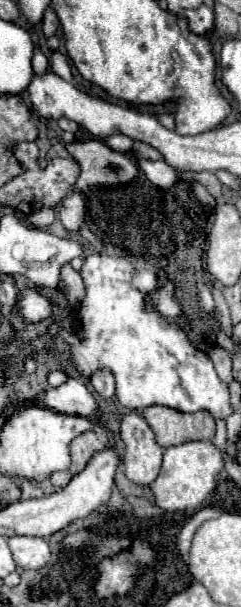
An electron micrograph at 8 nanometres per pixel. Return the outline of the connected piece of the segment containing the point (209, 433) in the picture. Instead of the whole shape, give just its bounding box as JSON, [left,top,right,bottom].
[141,406,215,448]

